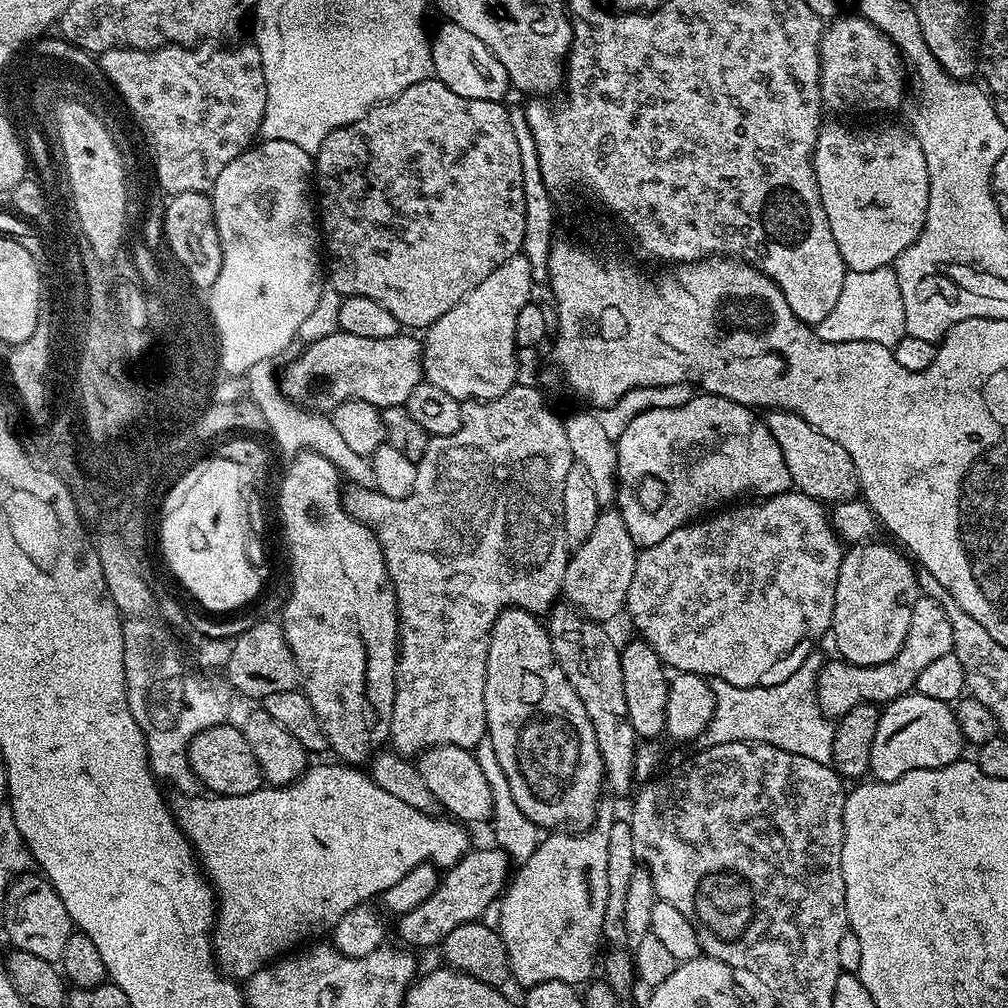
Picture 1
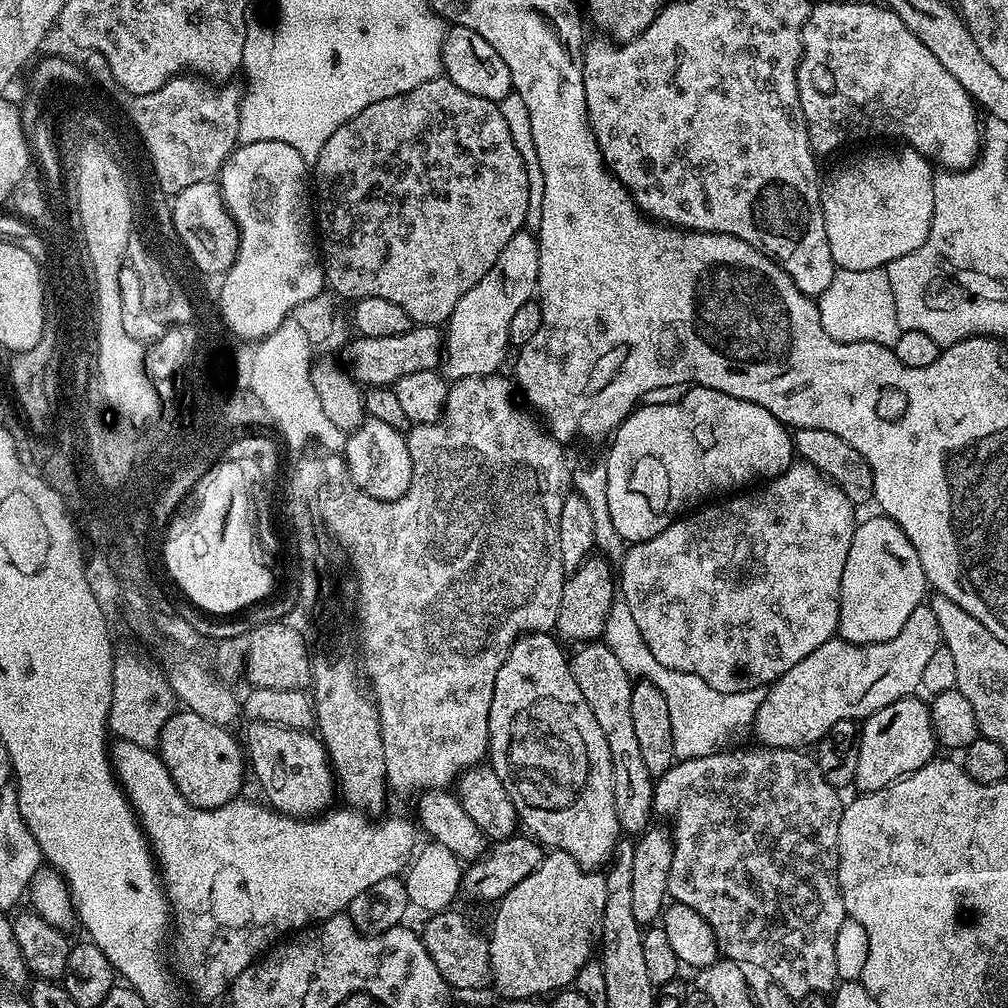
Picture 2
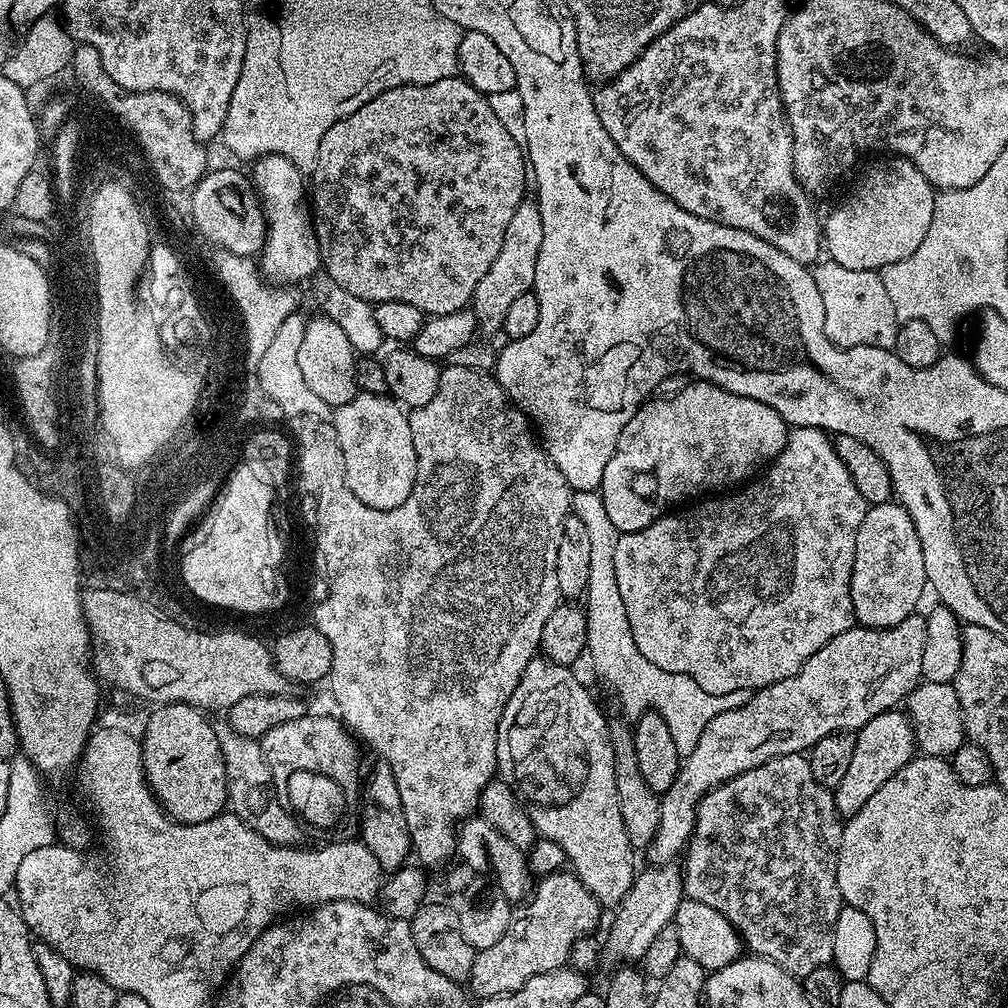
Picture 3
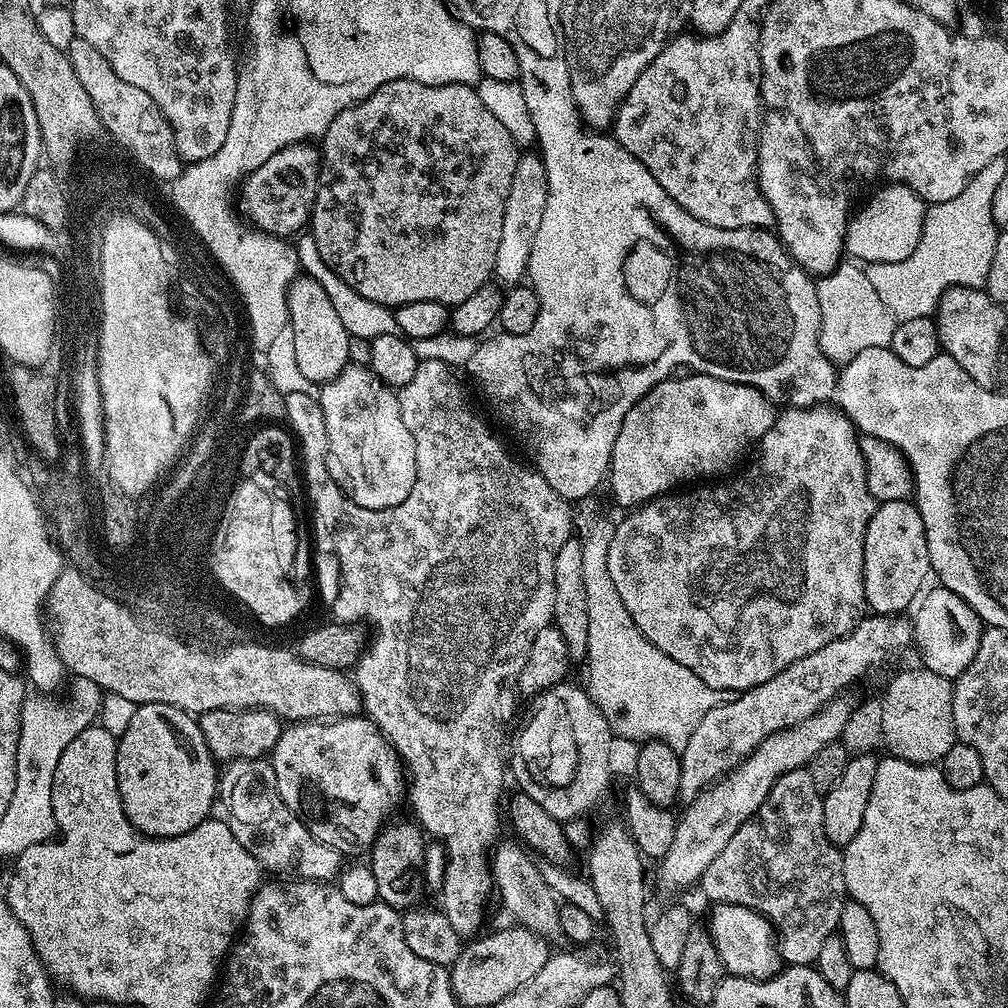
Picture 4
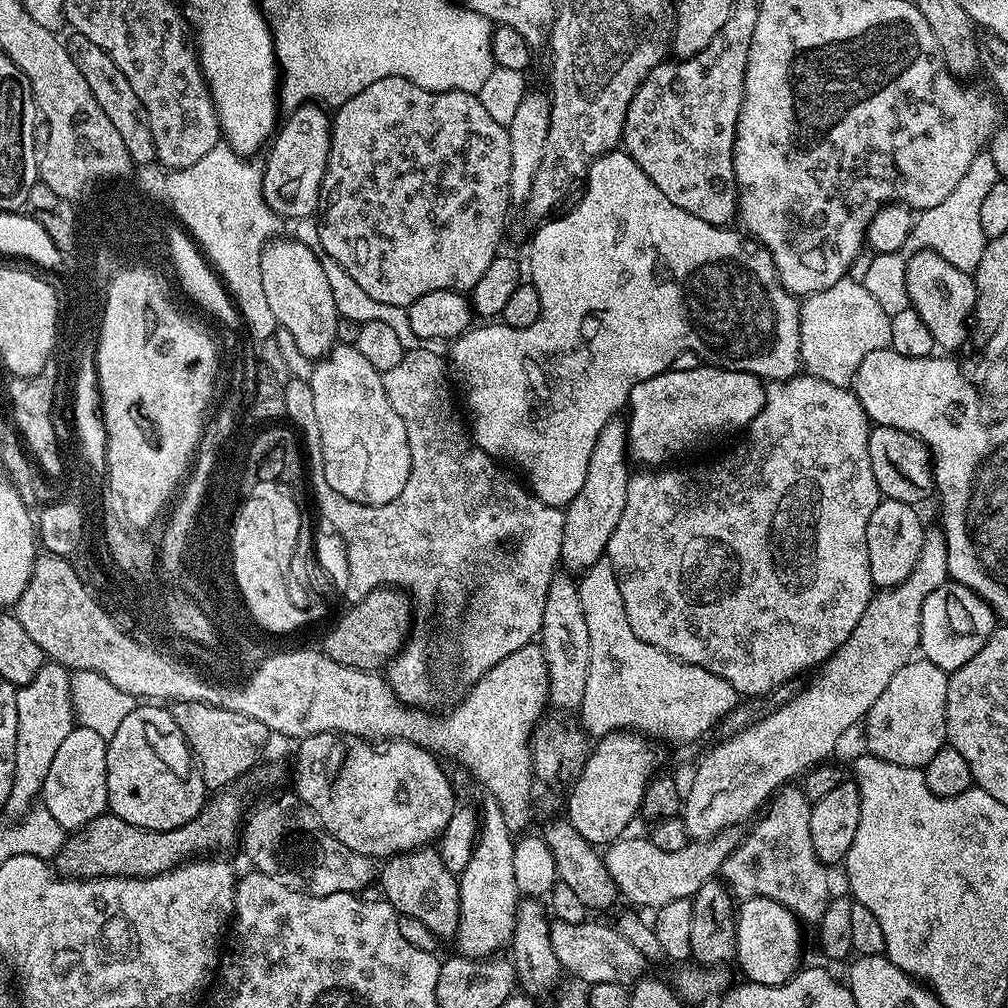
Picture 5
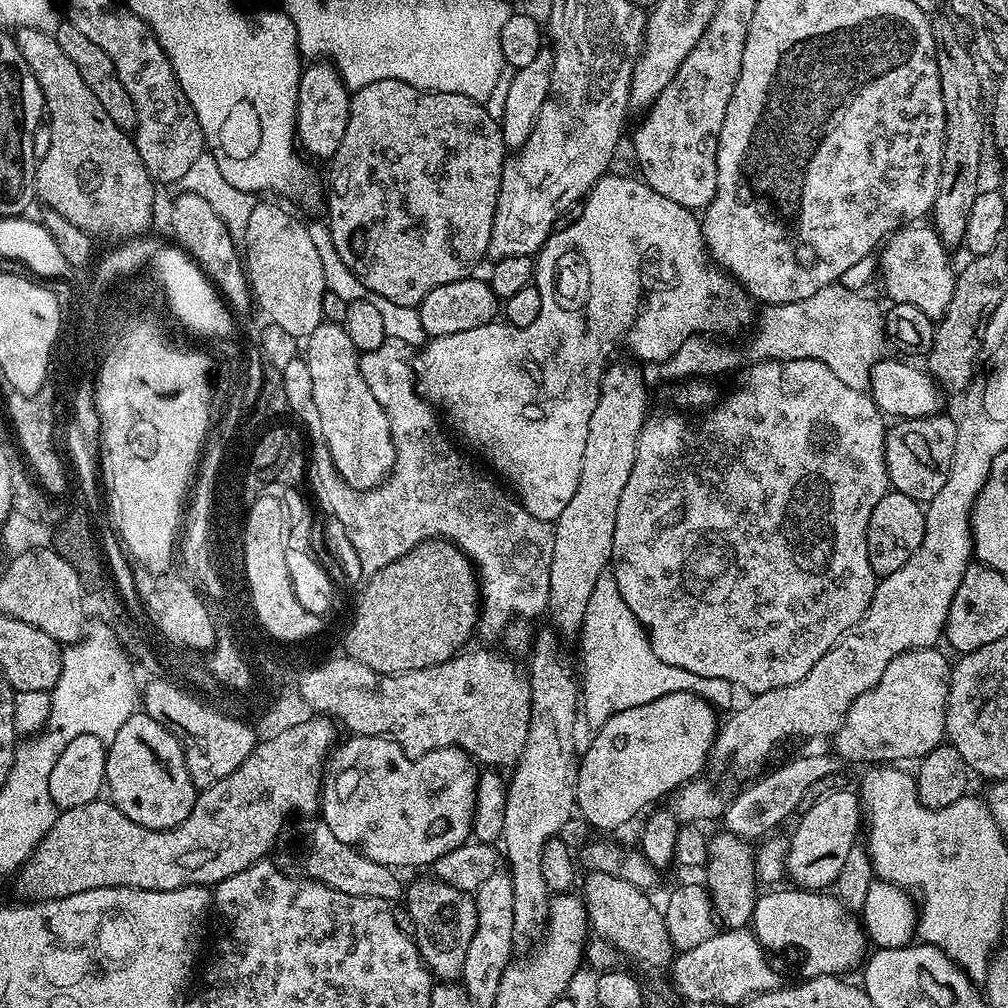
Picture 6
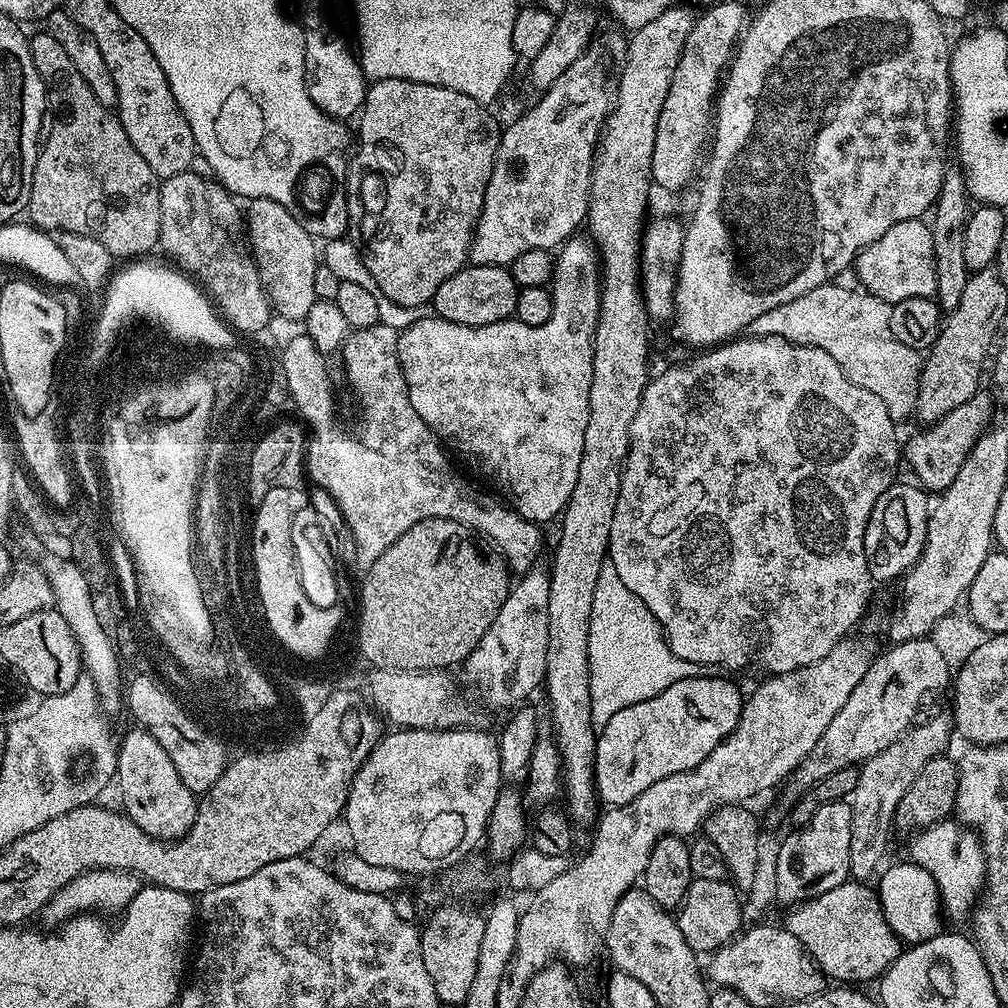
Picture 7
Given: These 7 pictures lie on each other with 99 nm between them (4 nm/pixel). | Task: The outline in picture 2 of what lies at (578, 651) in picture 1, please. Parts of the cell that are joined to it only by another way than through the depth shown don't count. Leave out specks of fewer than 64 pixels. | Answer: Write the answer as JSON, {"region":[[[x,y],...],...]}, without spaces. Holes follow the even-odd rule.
{"region":[[[589,642],[581,645],[569,659],[571,674],[578,683],[586,704],[598,721],[602,734],[606,736],[612,764],[612,789],[614,790],[615,814],[618,816],[621,831],[628,836],[638,836],[645,831],[652,818],[652,796],[654,778],[643,764],[639,753],[638,738],[635,737],[634,720],[630,711],[632,678],[619,665],[618,658],[602,642]]]}

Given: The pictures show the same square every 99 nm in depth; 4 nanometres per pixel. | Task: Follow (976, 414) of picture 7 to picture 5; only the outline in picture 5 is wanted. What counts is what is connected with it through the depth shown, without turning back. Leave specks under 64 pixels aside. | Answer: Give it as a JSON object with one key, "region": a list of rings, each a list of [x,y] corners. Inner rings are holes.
{"region":[[[878,424],[869,431],[868,445],[870,470],[874,470],[874,482],[878,482],[878,490],[883,499],[920,506],[928,495],[933,495],[932,458],[928,447],[917,436]]]}

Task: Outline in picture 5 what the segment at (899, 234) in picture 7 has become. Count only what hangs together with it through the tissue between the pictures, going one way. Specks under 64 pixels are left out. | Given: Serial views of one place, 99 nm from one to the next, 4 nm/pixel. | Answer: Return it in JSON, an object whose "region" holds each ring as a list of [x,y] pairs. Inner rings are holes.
{"region":[[[916,250],[907,257],[904,265],[904,281],[908,302],[919,312],[922,322],[930,329],[936,348],[948,354],[956,354],[970,340],[970,321],[976,305],[976,282],[971,272],[950,266],[937,252]]]}

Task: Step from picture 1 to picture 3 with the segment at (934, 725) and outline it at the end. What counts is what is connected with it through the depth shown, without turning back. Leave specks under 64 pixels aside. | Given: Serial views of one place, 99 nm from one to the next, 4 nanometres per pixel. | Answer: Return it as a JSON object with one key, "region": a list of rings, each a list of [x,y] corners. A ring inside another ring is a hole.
{"region":[[[900,710],[883,712],[870,718],[870,722],[855,733],[855,738],[850,767],[834,789],[836,808],[844,818],[859,817],[866,802],[882,787],[882,782],[890,782],[890,778],[894,778],[894,774],[898,774],[898,770],[902,770],[902,766],[906,766],[906,762],[910,762],[918,752],[912,722]]]}

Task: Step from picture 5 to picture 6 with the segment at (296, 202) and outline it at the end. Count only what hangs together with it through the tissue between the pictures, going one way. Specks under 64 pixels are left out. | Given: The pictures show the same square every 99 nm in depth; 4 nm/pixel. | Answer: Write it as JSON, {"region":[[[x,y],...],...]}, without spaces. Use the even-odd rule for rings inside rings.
{"region":[[[312,62],[301,71],[296,103],[296,139],[305,153],[327,161],[338,150],[350,118],[350,89],[328,62]]]}

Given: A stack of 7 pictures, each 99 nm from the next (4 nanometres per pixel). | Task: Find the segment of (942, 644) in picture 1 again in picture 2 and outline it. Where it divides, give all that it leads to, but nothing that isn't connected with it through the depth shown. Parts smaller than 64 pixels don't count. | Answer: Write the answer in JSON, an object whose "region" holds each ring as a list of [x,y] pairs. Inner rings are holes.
{"region":[[[927,603],[906,618],[906,626],[890,642],[851,644],[839,638],[822,642],[814,654],[806,654],[798,666],[786,670],[763,693],[750,732],[766,748],[804,750],[815,746],[837,722],[863,722],[882,706],[913,695],[920,688],[926,665],[940,647],[938,618]]]}

